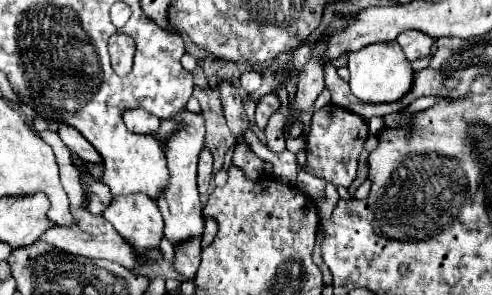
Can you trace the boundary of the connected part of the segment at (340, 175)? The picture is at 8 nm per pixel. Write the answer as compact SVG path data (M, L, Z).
M326 105L312 115L310 141L308 141L308 161L306 167L314 177L332 183L334 187L350 187L356 179L358 157L362 153L364 141L368 137L368 125L364 119L340 109L338 105Z

